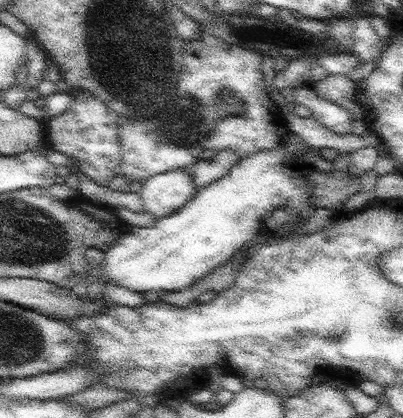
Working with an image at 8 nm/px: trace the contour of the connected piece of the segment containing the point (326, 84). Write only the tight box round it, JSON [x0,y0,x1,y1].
[313,77,363,119]

